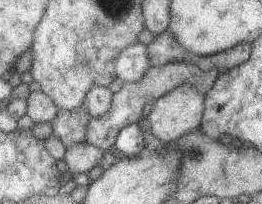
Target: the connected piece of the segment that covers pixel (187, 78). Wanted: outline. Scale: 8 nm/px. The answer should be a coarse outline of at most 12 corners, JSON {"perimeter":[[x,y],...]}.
{"perimeter":[[170,62],[123,82],[104,115],[91,118],[84,146],[112,152],[116,134],[142,106],[182,84],[204,95],[220,71]]}

